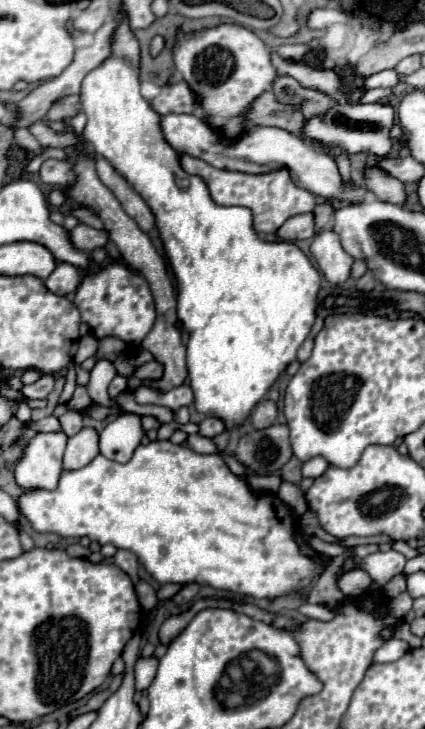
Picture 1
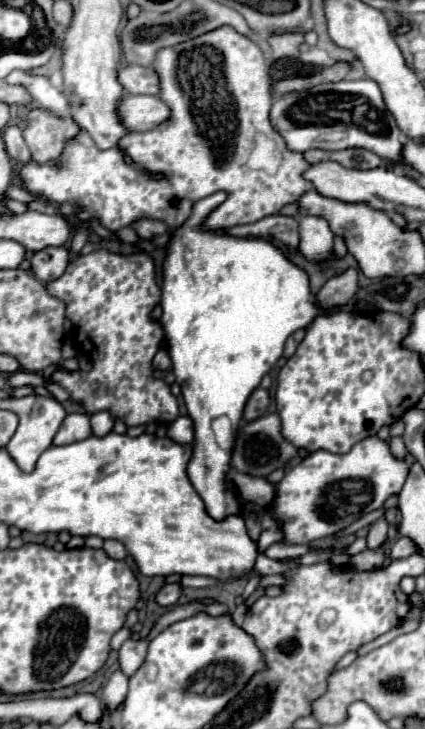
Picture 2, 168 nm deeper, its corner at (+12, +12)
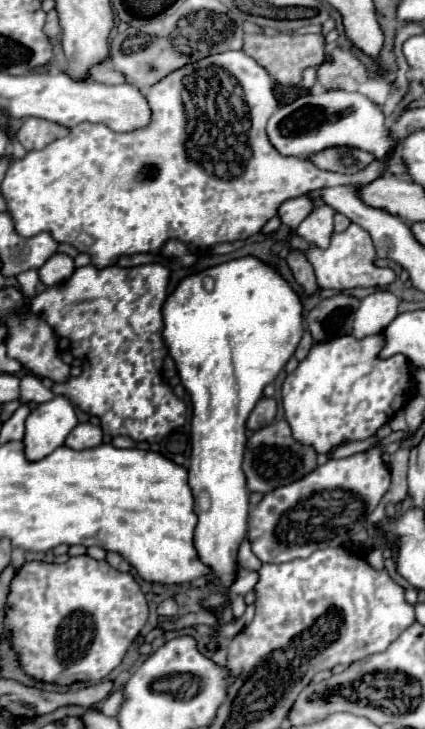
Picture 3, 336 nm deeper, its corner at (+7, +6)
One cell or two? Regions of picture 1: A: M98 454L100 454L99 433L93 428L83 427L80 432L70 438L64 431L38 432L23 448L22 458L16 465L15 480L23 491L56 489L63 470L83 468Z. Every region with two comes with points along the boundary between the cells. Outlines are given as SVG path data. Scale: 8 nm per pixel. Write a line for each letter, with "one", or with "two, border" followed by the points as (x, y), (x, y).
A: two, border (68, 437), (62, 454), (63, 469)

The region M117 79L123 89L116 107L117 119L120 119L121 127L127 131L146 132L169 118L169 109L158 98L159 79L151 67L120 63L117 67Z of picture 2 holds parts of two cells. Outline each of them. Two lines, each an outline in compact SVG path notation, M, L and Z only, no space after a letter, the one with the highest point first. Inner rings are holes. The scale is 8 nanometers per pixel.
M120 63L117 79L123 91L132 94L157 95L159 79L151 67Z
M121 93L116 107L117 119L127 131L146 132L169 118L169 109L158 95Z

